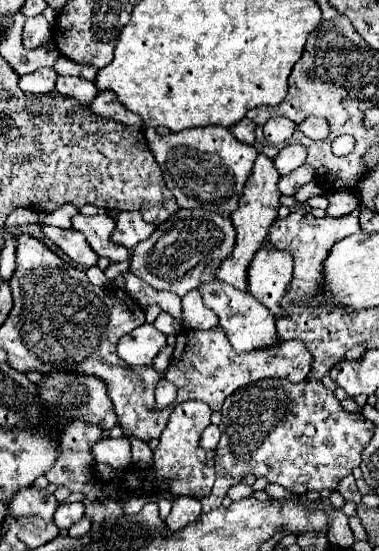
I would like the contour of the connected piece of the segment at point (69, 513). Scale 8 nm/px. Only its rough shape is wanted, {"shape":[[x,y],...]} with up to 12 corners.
{"shape":[[61,504],[55,524],[69,528],[83,518],[83,504]]}

